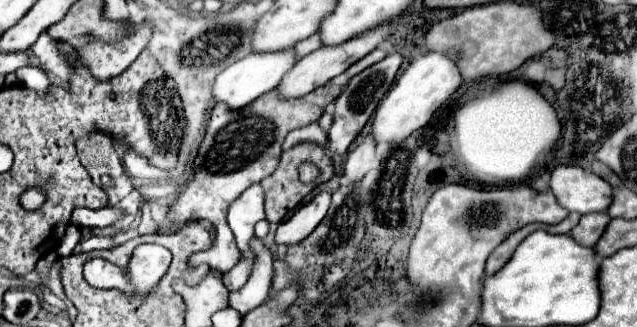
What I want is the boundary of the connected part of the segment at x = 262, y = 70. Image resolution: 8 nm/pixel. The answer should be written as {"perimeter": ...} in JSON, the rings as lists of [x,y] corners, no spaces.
{"perimeter":[[[294,46],[286,48],[282,52],[262,52],[262,54],[252,52],[246,58],[228,66],[226,72],[218,74],[212,94],[218,102],[226,102],[230,108],[244,108],[258,96],[274,90],[282,82],[282,76],[286,76],[286,72],[290,72],[290,68],[294,68],[296,62],[298,62],[298,58],[294,52]]]}

